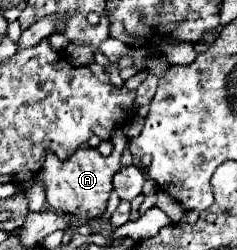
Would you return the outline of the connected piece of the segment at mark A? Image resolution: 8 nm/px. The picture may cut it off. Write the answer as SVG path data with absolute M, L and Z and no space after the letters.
M118 130L118 133L120 133L120 144L110 156L101 156L97 148L77 148L67 160L59 160L51 150L45 152L41 176L45 184L47 202L57 212L71 212L77 214L79 218L99 218L103 214L103 208L107 206L109 200L109 192L113 188L111 186L113 174L122 168L120 157L128 140L123 130Z

